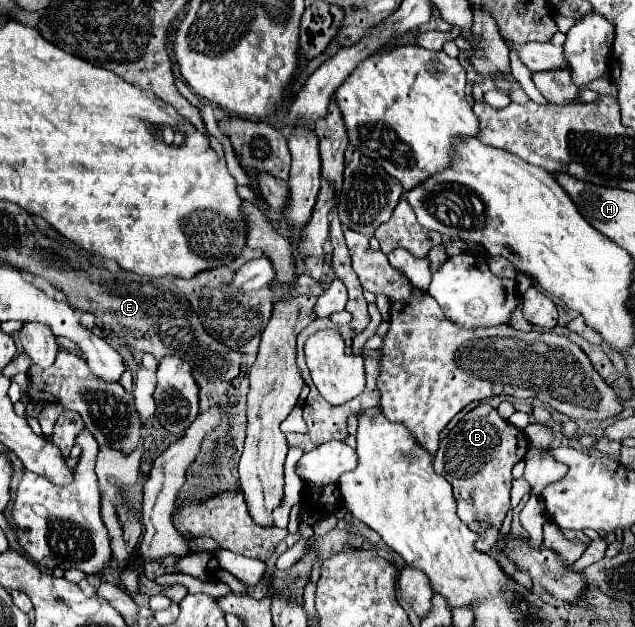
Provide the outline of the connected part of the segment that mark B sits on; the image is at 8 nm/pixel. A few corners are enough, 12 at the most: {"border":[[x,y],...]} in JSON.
{"border":[[480,403],[440,441],[436,473],[496,545],[526,435]]}

